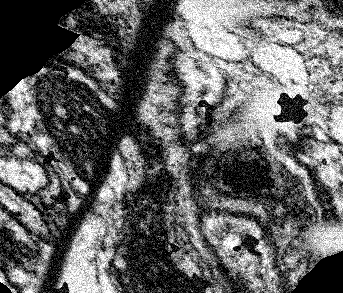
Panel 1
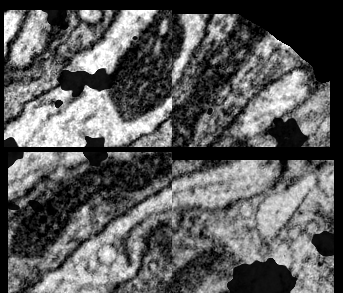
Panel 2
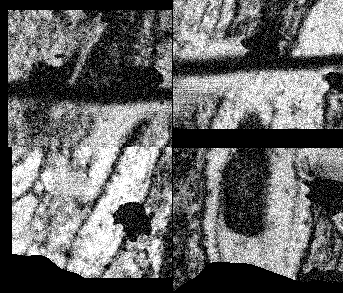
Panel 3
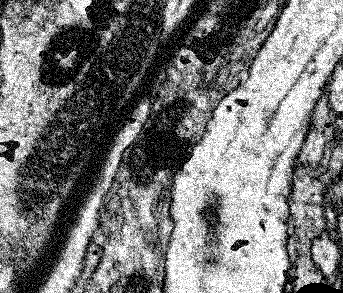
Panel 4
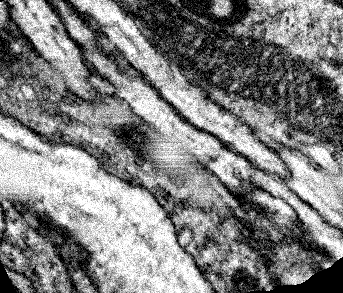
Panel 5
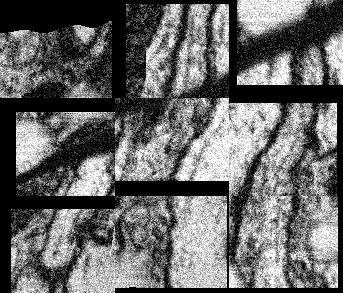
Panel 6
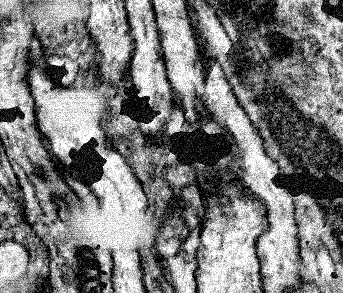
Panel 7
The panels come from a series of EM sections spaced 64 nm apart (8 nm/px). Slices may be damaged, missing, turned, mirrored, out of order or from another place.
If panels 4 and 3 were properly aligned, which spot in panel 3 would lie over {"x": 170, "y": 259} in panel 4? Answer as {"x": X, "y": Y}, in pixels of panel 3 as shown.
{"x": 203, "y": 215}

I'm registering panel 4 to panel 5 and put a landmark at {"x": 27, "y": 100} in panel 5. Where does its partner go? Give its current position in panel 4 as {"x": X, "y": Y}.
{"x": 242, "y": 41}

